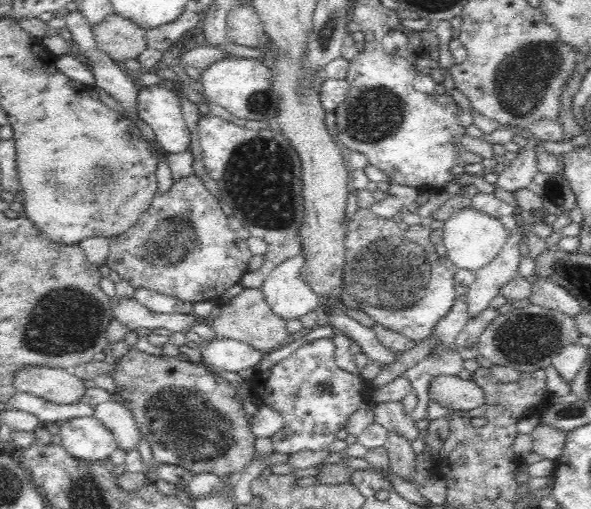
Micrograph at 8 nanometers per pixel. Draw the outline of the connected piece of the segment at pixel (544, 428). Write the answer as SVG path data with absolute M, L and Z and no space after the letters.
M539 425L532 433L533 452L558 464L563 455L568 434L549 425Z

